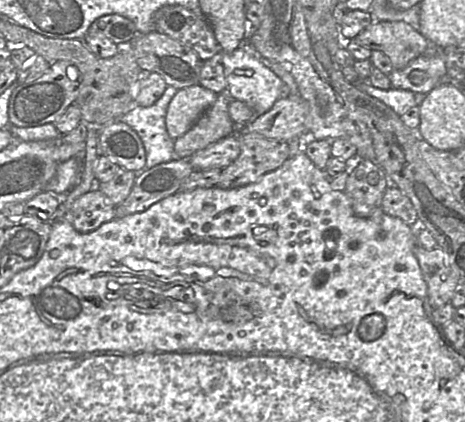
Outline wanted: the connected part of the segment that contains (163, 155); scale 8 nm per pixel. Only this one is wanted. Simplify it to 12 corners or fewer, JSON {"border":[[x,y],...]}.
{"border":[[167,86],[151,106],[120,117],[140,137],[145,170],[178,159],[166,129],[178,89]]}

